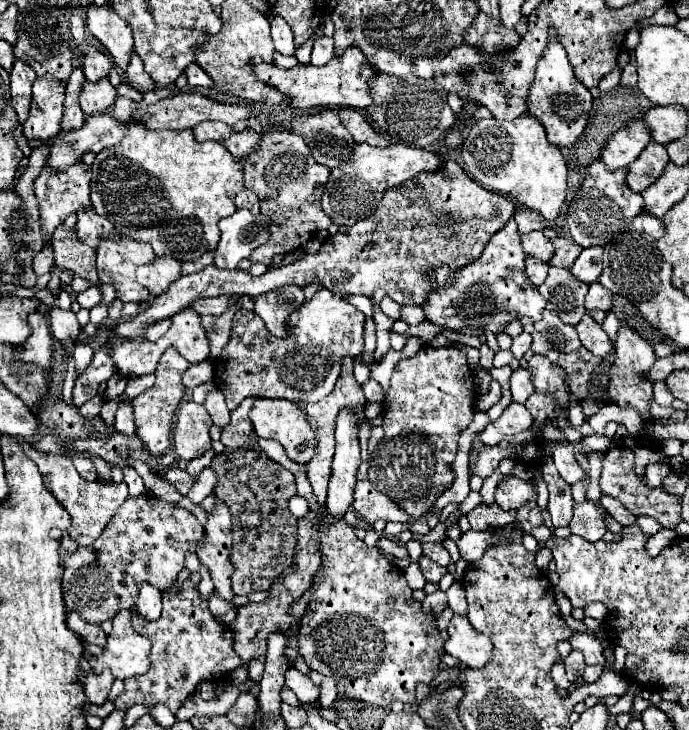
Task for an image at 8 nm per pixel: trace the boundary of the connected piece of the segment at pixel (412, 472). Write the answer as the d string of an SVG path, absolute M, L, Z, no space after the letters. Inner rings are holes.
M422 346L416 356L396 364L390 378L390 390L382 402L384 438L380 440L378 450L370 460L368 480L382 494L398 502L412 518L418 518L420 514L424 514L436 502L436 498L452 486L454 482L452 462L458 448L456 436L472 422L474 398L476 398L474 370L468 366L464 350Z

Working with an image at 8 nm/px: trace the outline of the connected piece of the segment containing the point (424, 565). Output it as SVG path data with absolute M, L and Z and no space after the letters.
M420 556L420 560L418 560L418 564L420 564L420 568L422 568L422 572L424 572L424 578L428 580L428 582L440 582L440 578L446 574L446 568L442 568L440 564L436 564L436 562L432 562L432 560L426 560L426 556Z

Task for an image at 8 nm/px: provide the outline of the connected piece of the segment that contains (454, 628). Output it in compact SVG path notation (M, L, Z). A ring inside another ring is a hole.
M454 616L448 626L448 634L450 634L450 638L444 642L446 654L454 656L456 660L468 664L474 670L484 668L494 654L494 646L490 642L490 638L476 632L470 626L468 618Z

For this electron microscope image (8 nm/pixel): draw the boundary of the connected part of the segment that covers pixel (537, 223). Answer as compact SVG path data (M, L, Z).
M520 210L514 214L516 224L518 224L518 232L520 234L528 234L532 230L544 230L546 228L546 220L544 216L532 212L532 210Z

